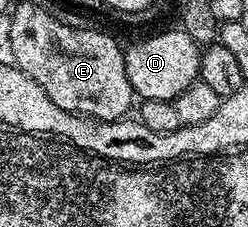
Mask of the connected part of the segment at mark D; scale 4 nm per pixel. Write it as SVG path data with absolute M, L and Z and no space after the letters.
M180 28L166 30L163 34L154 34L151 38L142 38L129 47L125 47L126 71L135 95L139 99L164 100L173 102L184 88L199 81L198 69L202 59L200 47Z

